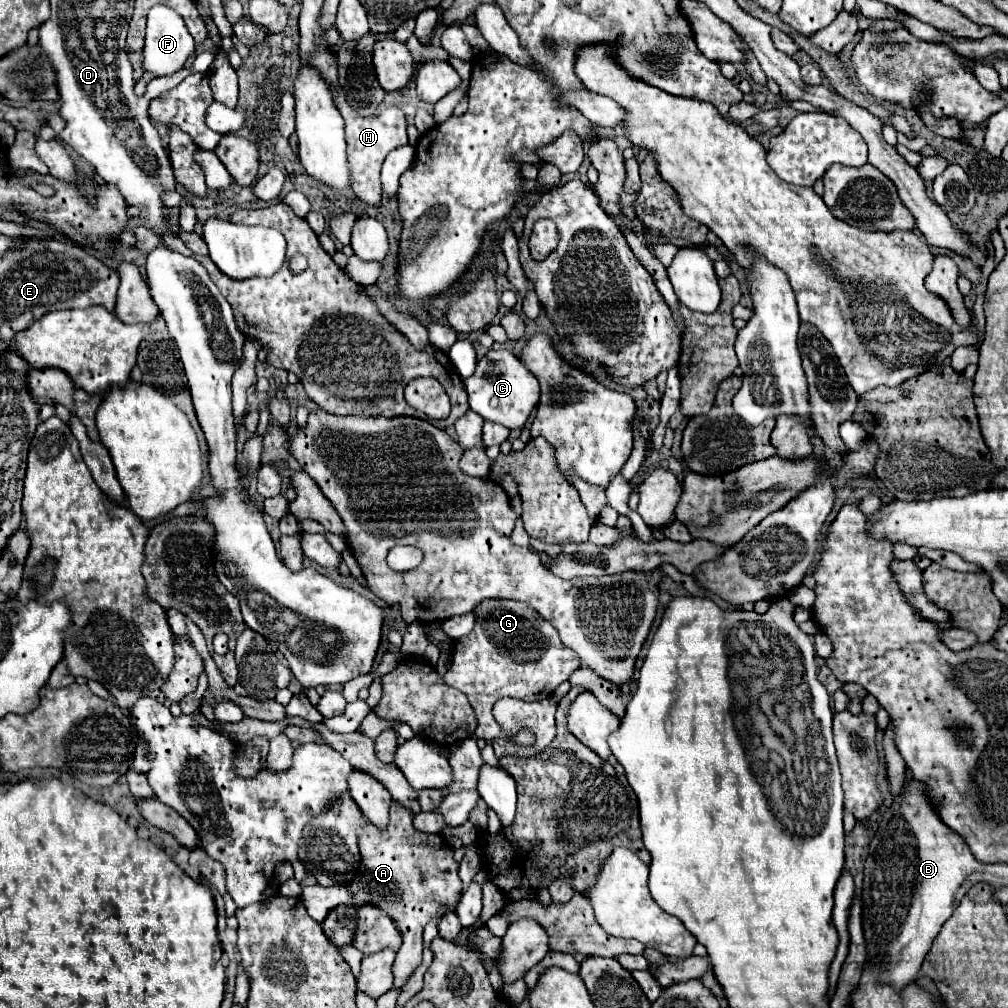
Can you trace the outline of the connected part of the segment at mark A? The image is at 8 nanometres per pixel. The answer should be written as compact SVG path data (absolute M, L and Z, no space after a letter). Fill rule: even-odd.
M393 802L389 828L379 830L371 822L365 822L359 830L359 850L361 850L361 870L359 876L351 882L349 890L357 902L375 904L397 922L403 944L397 952L393 972L395 986L403 984L407 976L415 972L421 964L423 950L423 926L439 916L439 910L455 910L463 890L459 878L459 864L453 860L453 850L445 844L441 836L423 834L413 828L411 810ZM427 842L427 844L425 844ZM443 842L443 844L439 844Z

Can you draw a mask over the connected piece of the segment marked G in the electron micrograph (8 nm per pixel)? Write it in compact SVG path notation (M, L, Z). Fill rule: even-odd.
M485 600L475 608L475 616L477 624L473 632L455 640L449 670L443 680L467 694L477 714L475 736L491 742L501 736L501 728L491 714L499 696L515 696L525 702L549 698L555 688L569 680L571 672L581 666L581 660L559 640L557 630L547 620L543 622L539 612L523 602Z

